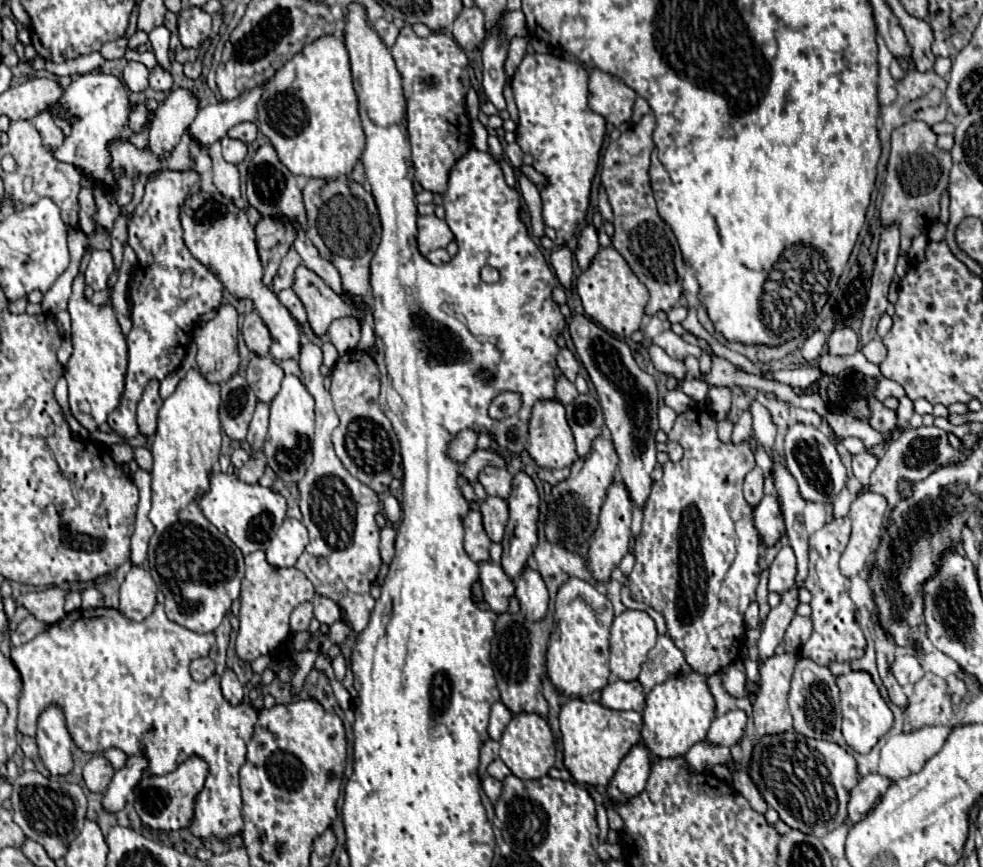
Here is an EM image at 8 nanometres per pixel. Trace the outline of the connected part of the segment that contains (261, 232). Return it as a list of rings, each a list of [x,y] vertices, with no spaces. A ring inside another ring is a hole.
[[[261,218],[261,222],[255,226],[255,232],[257,232],[259,258],[265,268],[263,282],[269,286],[273,276],[277,274],[281,258],[291,248],[297,232],[293,228],[285,228],[285,222],[273,218]]]

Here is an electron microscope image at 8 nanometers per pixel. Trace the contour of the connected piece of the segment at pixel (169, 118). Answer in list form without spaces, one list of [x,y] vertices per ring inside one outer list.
[[[177,88],[173,90],[163,104],[159,104],[151,132],[149,132],[149,150],[157,158],[169,156],[179,144],[183,132],[197,116],[197,100],[191,92]]]

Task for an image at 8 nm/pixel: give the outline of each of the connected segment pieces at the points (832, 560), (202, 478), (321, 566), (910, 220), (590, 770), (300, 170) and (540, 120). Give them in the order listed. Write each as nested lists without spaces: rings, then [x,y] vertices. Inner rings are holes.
[[[837,518],[827,522],[821,530],[813,532],[809,538],[809,574],[803,582],[803,588],[811,592],[809,606],[813,634],[801,646],[799,656],[811,658],[819,666],[829,666],[831,662],[851,662],[865,654],[865,636],[857,620],[857,606],[849,596],[851,580],[845,578],[839,570],[839,558],[849,542],[849,536],[851,536],[849,518]]]
[[[197,368],[189,370],[179,382],[177,390],[163,400],[157,420],[157,432],[153,436],[153,506],[149,520],[155,526],[155,534],[149,540],[149,572],[157,588],[165,594],[165,614],[169,620],[185,626],[193,632],[213,632],[225,618],[233,600],[239,598],[239,588],[245,576],[245,564],[241,550],[221,534],[209,520],[205,520],[199,500],[209,492],[209,472],[221,454],[221,424],[219,424],[219,384],[207,382]]]
[[[304,333],[299,352],[301,382],[315,398],[315,440],[313,440],[313,464],[309,466],[305,478],[297,484],[299,488],[299,506],[303,514],[303,524],[309,530],[309,544],[299,556],[295,568],[299,568],[315,586],[315,592],[327,598],[333,598],[345,616],[351,622],[355,632],[365,630],[369,624],[371,610],[375,600],[369,594],[369,588],[375,583],[381,556],[379,556],[379,526],[375,516],[379,512],[377,494],[353,478],[341,460],[335,456],[331,444],[331,432],[339,424],[339,416],[333,408],[331,394],[323,386],[321,366],[322,350],[313,344]]]
[[[909,122],[891,132],[891,154],[881,202],[881,224],[899,222],[901,254],[909,252],[913,236],[927,232],[939,218],[939,200],[949,186],[951,154],[935,146],[937,136],[925,122]]]
[[[573,698],[561,708],[559,724],[563,740],[563,764],[575,782],[581,786],[591,784],[597,788],[607,788],[621,758],[641,740],[643,718],[639,712],[609,710],[601,702]]]
[[[323,36],[315,40],[313,44],[305,46],[303,52],[283,64],[267,82],[257,108],[257,128],[271,140],[281,162],[293,176],[321,178],[325,182],[345,178],[361,158],[361,152],[365,148],[365,132],[361,128],[357,112],[357,94],[353,90],[349,54],[345,50],[345,44],[335,36]]]
[[[527,52],[511,80],[519,110],[517,144],[533,156],[533,168],[549,178],[549,186],[541,188],[543,220],[557,232],[557,246],[567,244],[587,216],[591,184],[605,138],[605,118],[587,106],[587,78],[585,66],[577,60]]]

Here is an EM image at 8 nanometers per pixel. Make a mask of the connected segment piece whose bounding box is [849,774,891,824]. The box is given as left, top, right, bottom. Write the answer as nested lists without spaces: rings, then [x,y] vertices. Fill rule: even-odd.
[[[867,774],[851,790],[849,798],[849,824],[857,824],[867,812],[877,804],[877,800],[887,792],[891,780],[881,774]]]

